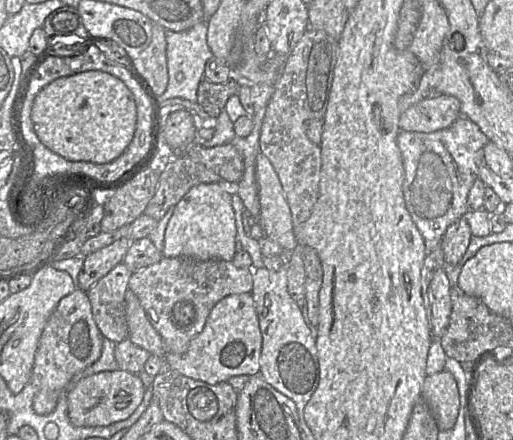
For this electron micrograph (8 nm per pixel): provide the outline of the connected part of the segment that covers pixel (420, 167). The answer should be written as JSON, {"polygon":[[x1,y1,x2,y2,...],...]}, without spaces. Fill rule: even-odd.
{"polygon":[[463,115,458,117,450,127,435,132,399,131,397,144,403,158,405,204,412,220,425,240,427,253,440,246,440,241,447,228,470,210,468,194,474,181,479,178,484,147,489,141,489,138,481,131,479,126]]}

